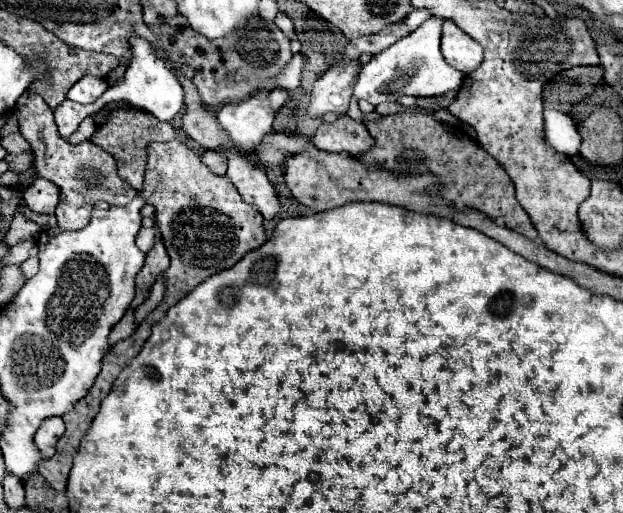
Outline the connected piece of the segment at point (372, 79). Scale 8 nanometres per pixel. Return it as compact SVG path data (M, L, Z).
M430 16L410 36L398 40L388 50L376 54L368 64L362 66L352 96L356 100L368 100L370 104L378 106L384 102L384 94L438 96L438 94L444 94L450 90L458 90L464 80L464 74L444 62L444 56L440 52L442 22L444 22L444 18Z

